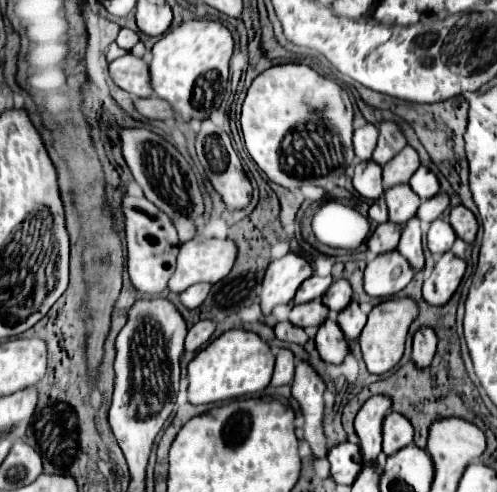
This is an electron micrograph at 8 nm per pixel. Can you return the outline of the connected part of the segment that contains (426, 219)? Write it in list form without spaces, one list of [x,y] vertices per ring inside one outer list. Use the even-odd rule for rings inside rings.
[[[439,192],[437,196],[421,202],[421,206],[419,206],[419,210],[417,210],[417,216],[421,218],[423,224],[431,224],[435,218],[439,218],[439,216],[449,208],[449,204],[451,204],[449,194]]]

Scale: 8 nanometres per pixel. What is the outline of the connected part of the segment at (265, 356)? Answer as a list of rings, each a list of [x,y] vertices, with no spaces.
[[[233,328],[215,338],[189,362],[189,402],[211,404],[245,394],[261,392],[269,382],[275,366],[275,356],[255,332]]]

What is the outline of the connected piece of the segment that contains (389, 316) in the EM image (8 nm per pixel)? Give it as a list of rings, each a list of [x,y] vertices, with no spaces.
[[[393,296],[387,298],[383,302],[379,302],[377,306],[373,306],[373,310],[369,312],[369,320],[359,336],[359,344],[363,350],[363,358],[367,364],[367,370],[371,374],[385,374],[389,372],[393,366],[399,364],[403,350],[405,350],[405,340],[407,340],[407,332],[413,324],[413,320],[419,316],[419,304],[417,300],[413,300],[411,296]]]

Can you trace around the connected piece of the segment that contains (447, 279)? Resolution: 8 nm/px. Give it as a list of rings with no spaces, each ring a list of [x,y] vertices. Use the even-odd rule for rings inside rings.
[[[445,252],[435,264],[431,276],[423,282],[423,298],[433,306],[443,306],[457,290],[465,270],[467,262],[463,258],[457,258],[453,252]]]

